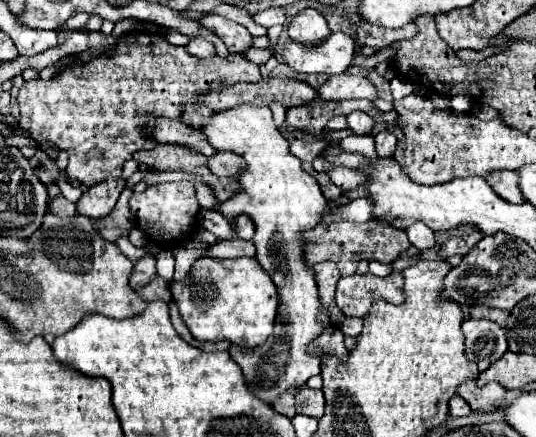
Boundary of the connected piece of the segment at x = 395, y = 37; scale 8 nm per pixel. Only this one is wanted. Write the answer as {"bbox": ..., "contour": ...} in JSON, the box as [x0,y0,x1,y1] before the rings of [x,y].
{"bbox":[354,21,418,49],"contour":[[[362,21],[362,23],[360,23],[360,29],[358,29],[354,35],[356,35],[356,39],[358,39],[362,45],[382,49],[382,47],[388,47],[388,45],[392,45],[392,43],[396,43],[396,41],[412,39],[416,33],[418,33],[418,27],[400,27],[400,29],[392,31],[392,29],[378,27],[378,25],[370,25],[370,23]]]}

